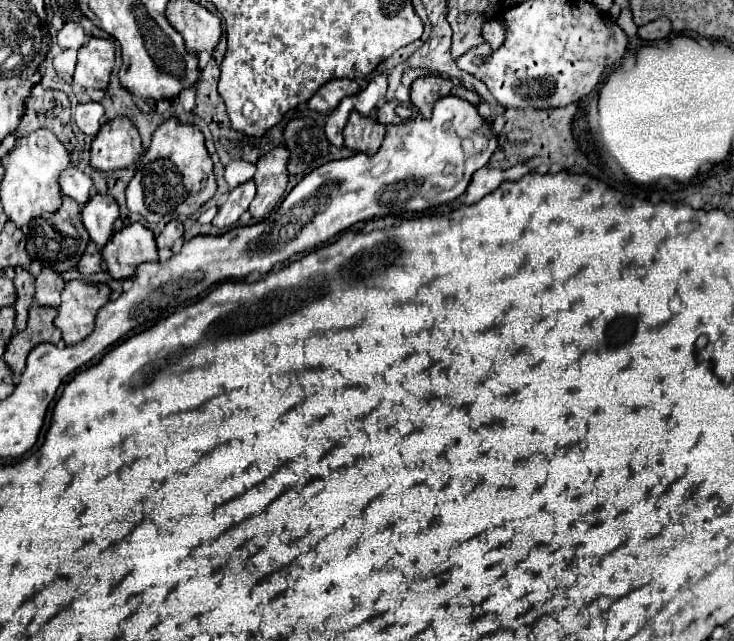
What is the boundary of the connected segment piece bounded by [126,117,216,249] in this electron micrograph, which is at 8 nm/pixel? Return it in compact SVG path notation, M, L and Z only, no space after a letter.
M170 117L154 131L152 145L136 163L136 175L126 189L126 207L142 215L150 225L166 223L164 231L156 237L156 244L159 249L170 249L176 239L182 237L182 223L176 219L196 213L214 191L216 181L202 131L196 125L184 125L176 117Z

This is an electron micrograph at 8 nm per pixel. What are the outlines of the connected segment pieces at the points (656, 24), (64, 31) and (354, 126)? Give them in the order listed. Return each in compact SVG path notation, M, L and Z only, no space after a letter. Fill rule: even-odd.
M660 17L644 27L638 29L638 35L646 41L658 41L658 39L668 39L672 35L672 21L666 17Z
M68 21L60 31L58 31L58 45L62 49L80 49L82 45L86 43L86 35L84 35L84 29L74 23L74 21Z
M358 111L350 113L350 119L344 127L344 147L350 151L376 153L384 141L386 125L374 121L372 117L364 117Z

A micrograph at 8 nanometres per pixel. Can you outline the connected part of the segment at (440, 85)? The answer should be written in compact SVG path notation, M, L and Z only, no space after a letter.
M440 75L420 77L420 79L416 79L412 83L412 89L410 89L410 101L418 107L418 111L422 113L424 119L430 119L436 101L442 99L442 97L448 97L448 95L468 97L468 101L472 105L478 105L480 103L480 97L478 97L476 91L464 89L462 85L454 85L450 79L442 79Z

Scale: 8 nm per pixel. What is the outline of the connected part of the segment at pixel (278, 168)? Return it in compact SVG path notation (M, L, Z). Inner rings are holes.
M274 147L270 153L258 159L254 175L256 197L250 203L250 213L254 219L264 219L278 207L288 183L288 157L290 153L286 147Z

